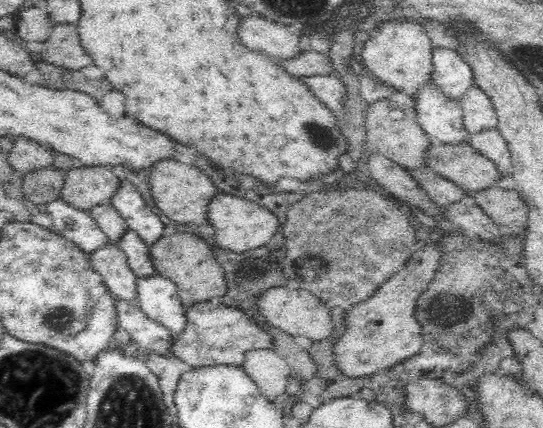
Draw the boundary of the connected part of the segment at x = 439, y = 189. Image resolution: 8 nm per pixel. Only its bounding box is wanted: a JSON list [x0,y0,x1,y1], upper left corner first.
[411,170,469,207]

